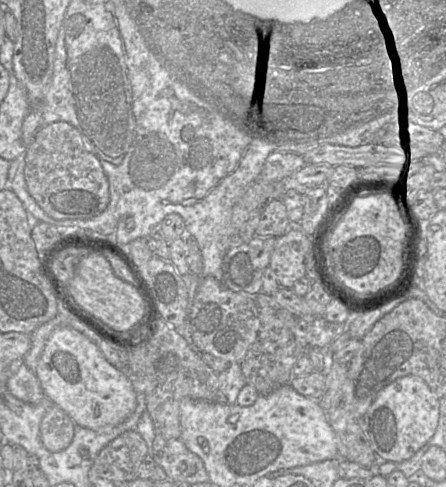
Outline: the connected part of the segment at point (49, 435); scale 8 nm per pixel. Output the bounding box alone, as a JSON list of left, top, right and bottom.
[41,405,75,452]

